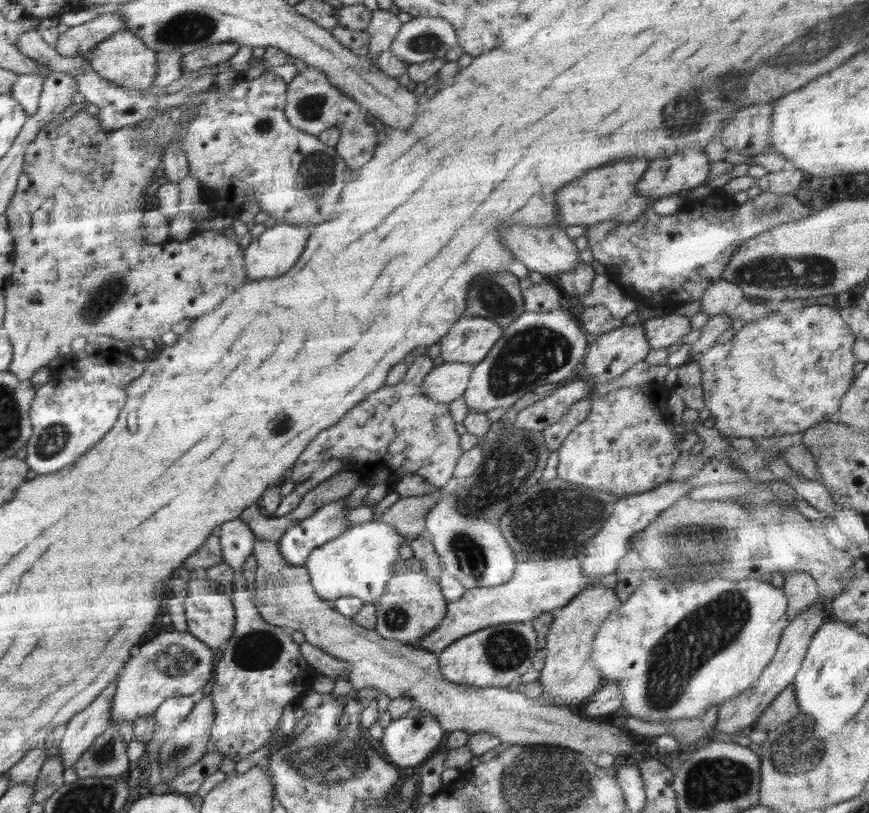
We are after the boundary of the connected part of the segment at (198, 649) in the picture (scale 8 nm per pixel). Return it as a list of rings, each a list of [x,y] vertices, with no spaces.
[[[188,631],[164,632],[146,642],[140,646],[138,656],[134,656],[118,676],[118,688],[111,706],[111,724],[118,728],[120,720],[134,722],[137,718],[153,715],[170,697],[198,696],[213,676],[214,656],[215,650]]]

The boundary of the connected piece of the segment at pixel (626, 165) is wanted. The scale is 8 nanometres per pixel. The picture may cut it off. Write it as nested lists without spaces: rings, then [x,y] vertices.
[[[640,158],[634,162],[620,162],[614,166],[604,166],[590,170],[582,178],[570,182],[556,194],[556,210],[559,222],[567,226],[595,225],[607,220],[619,220],[620,222],[632,222],[639,217],[647,206],[652,206],[653,198],[640,196],[635,192],[638,181],[648,168],[648,160]]]

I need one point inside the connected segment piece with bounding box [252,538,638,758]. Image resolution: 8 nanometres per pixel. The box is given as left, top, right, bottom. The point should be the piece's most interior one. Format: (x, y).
(283, 596)

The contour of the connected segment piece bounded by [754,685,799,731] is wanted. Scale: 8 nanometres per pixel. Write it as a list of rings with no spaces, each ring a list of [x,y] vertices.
[[[787,686],[760,715],[754,724],[758,730],[772,730],[783,722],[794,718],[799,713],[799,706],[793,686]]]

